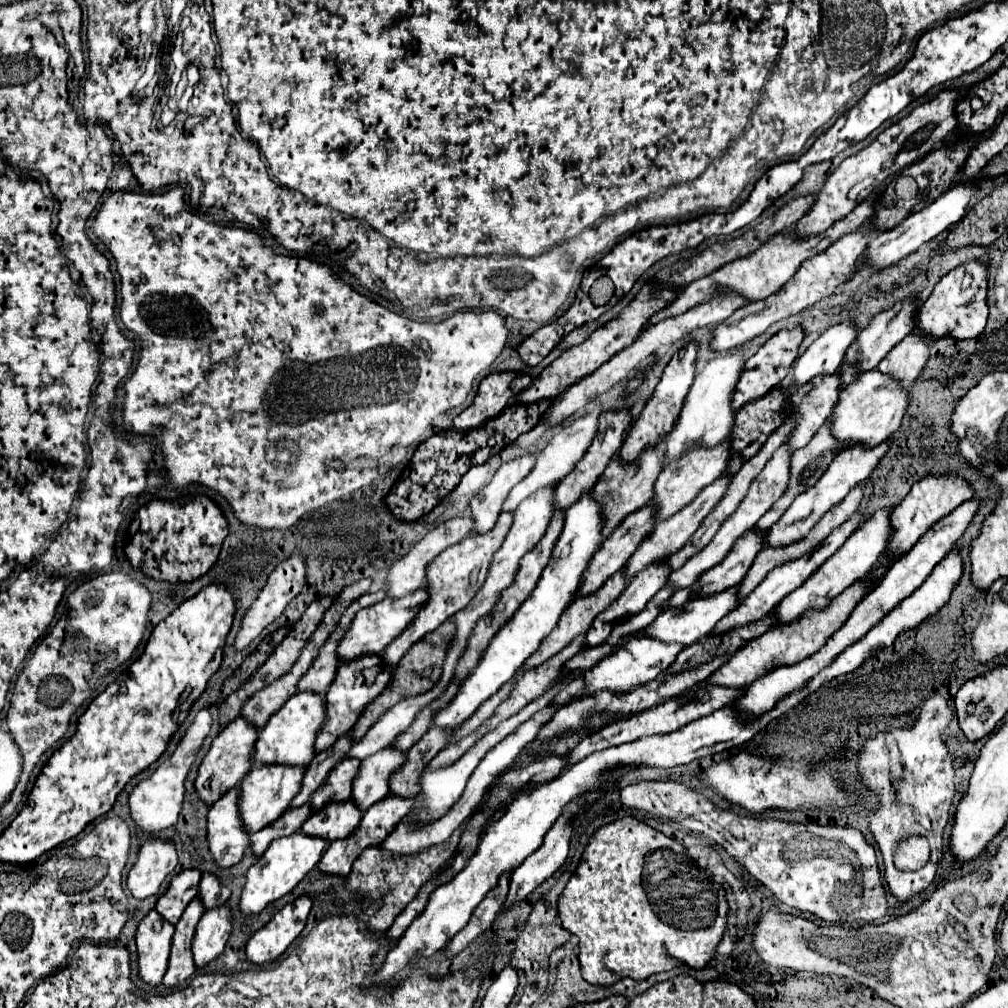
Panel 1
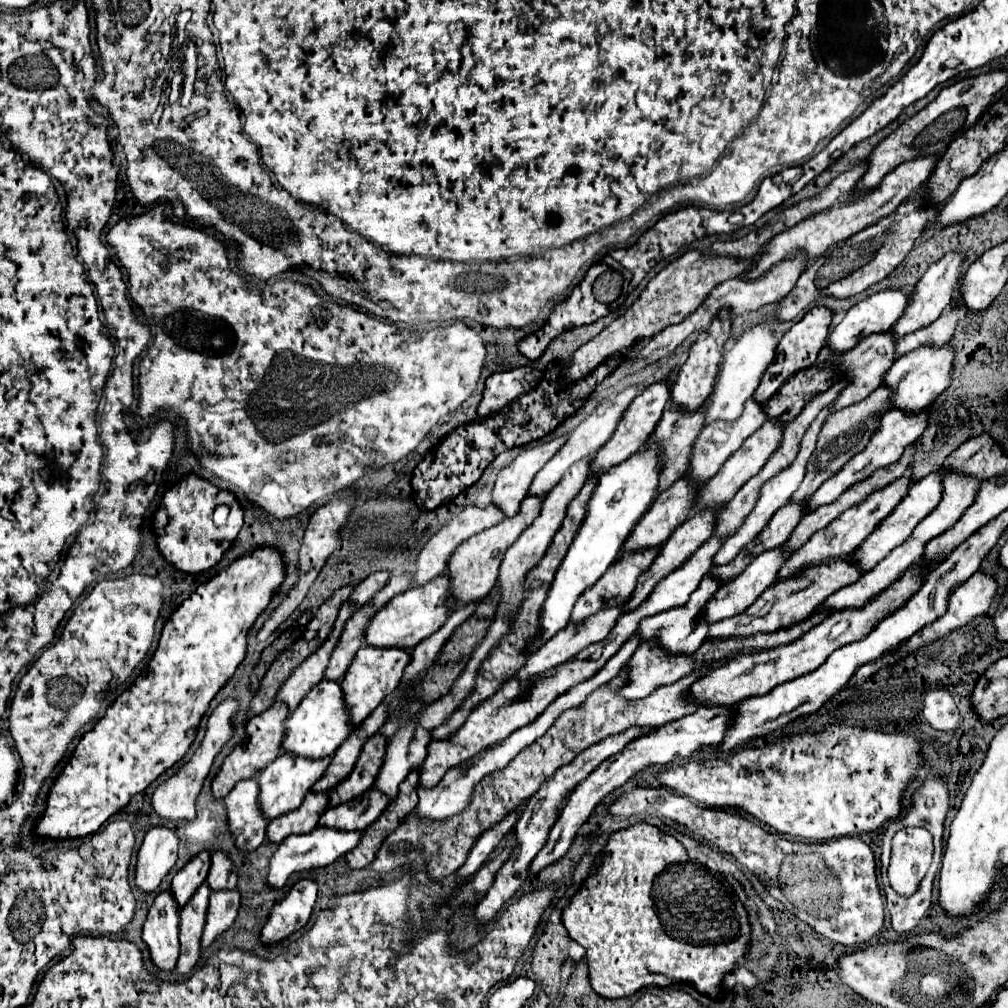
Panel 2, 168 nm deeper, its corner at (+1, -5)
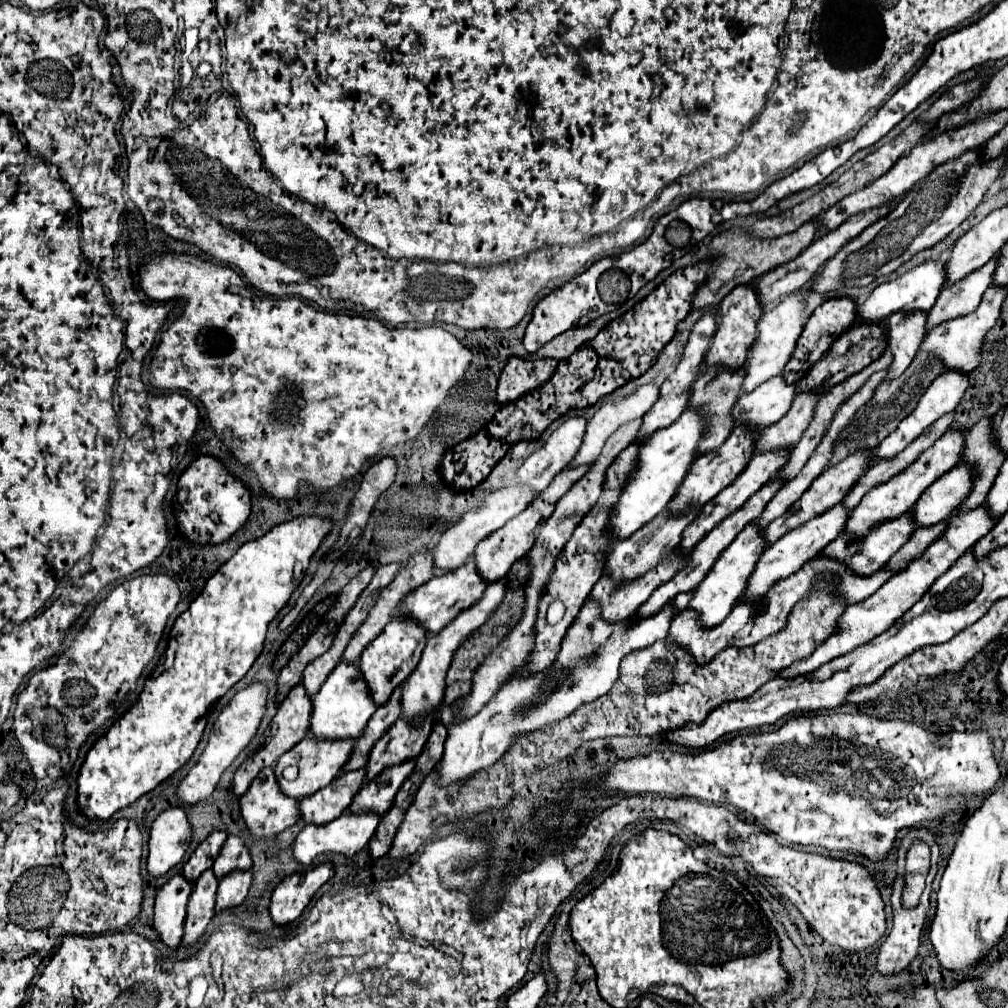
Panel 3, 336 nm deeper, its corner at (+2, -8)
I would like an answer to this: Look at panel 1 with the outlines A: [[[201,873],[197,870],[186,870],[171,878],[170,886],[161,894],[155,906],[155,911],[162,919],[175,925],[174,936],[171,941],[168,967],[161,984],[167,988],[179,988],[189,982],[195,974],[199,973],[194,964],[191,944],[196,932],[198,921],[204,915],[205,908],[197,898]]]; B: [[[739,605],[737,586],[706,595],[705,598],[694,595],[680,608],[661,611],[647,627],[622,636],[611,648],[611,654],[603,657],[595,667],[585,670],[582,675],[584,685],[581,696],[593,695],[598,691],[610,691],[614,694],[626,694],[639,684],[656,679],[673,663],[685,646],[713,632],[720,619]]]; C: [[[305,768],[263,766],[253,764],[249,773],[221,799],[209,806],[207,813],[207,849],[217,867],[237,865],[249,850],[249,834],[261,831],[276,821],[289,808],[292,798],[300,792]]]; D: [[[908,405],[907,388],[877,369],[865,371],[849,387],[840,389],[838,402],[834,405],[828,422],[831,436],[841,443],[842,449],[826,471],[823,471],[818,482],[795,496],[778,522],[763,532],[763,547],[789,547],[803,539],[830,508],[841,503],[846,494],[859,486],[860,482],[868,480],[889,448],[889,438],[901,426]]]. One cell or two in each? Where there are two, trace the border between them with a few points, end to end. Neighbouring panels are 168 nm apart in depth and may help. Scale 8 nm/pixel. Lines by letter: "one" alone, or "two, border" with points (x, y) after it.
A: two, border (196, 898), (185, 907), (175, 926)
B: two, border (685, 645), (680, 642), (661, 642), (647, 637), (635, 637), (611, 654)
C: two, border (237, 787), (239, 817), (243, 828), (249, 833)
D: two, border (888, 440), (883, 440), (869, 448), (861, 445), (842, 448)

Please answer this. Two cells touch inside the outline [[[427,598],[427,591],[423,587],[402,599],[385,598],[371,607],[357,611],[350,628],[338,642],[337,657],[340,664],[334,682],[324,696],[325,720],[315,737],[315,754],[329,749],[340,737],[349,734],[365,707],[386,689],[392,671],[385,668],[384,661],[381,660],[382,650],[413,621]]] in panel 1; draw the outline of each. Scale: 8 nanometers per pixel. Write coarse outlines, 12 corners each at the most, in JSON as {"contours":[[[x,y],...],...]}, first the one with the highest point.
{"contours":[[[423,587],[357,611],[339,662],[381,655],[413,621]],[[380,655],[341,662],[324,696],[315,754],[329,749],[382,694]]]}

